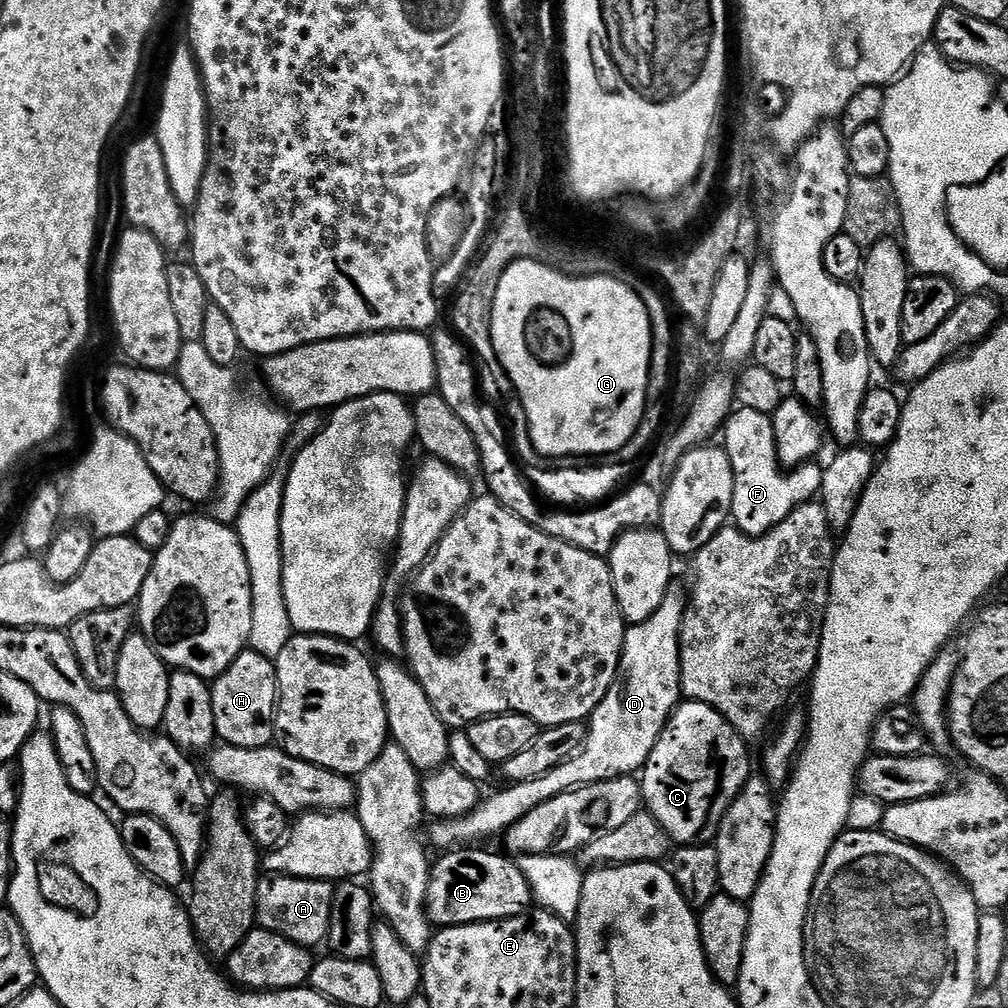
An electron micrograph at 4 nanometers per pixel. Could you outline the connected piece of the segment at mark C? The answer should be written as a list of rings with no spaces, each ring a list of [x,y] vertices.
[[[689,700],[677,707],[642,769],[643,807],[666,830],[669,841],[680,846],[715,841],[716,831],[730,802],[734,802],[749,778],[748,748],[749,745],[728,725],[726,718],[722,718],[722,714],[714,711],[709,704]]]

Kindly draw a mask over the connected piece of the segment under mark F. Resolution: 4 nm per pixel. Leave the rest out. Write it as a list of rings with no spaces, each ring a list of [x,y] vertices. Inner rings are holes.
[[[737,407],[729,412],[722,429],[722,447],[728,453],[730,466],[734,470],[734,502],[731,523],[748,536],[761,536],[778,522],[785,520],[800,504],[817,499],[822,486],[823,467],[809,462],[798,468],[785,470],[776,457],[776,443],[772,417],[758,414],[758,410]]]

